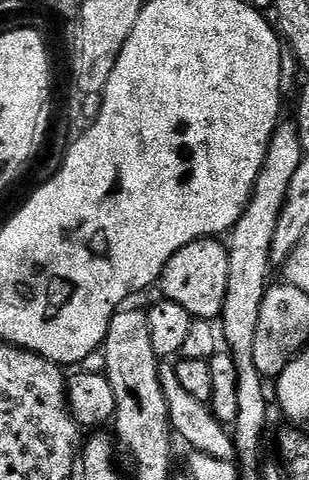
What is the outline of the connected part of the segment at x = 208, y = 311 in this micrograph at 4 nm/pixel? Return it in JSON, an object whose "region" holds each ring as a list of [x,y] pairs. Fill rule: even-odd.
{"region":[[[220,239],[196,240],[179,250],[161,272],[159,285],[164,299],[179,302],[198,320],[216,321],[227,298],[227,258],[229,249]]]}

